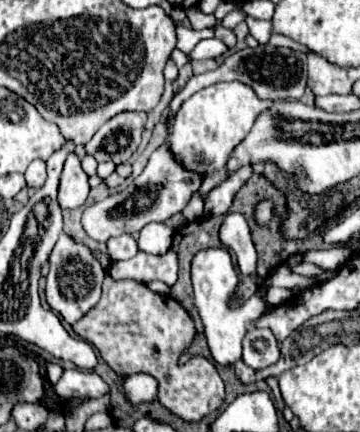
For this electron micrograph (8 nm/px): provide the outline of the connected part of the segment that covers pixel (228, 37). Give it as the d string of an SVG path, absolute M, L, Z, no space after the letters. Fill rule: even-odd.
M218 26L215 28L215 37L221 39L230 49L236 47L237 39L232 29Z

